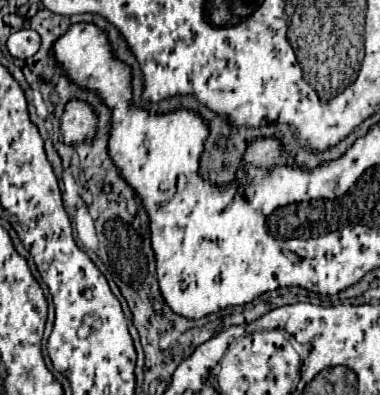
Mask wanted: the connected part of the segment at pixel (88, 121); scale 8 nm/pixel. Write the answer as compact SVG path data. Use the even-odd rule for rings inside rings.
M66 102L60 118L60 140L70 146L96 140L96 114L88 102Z

